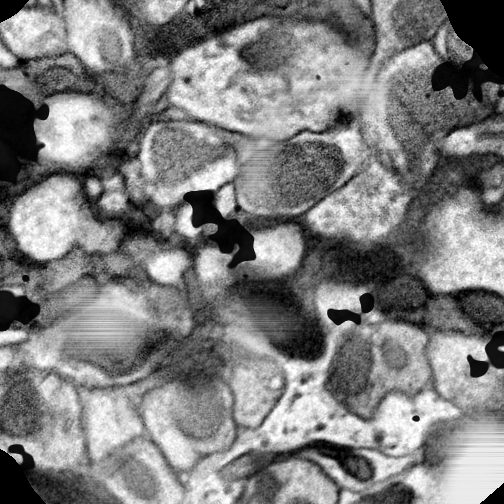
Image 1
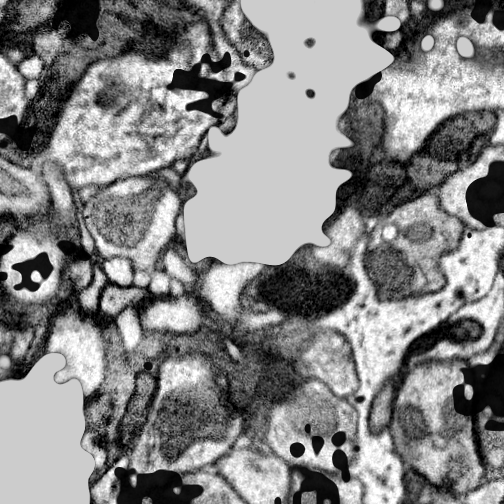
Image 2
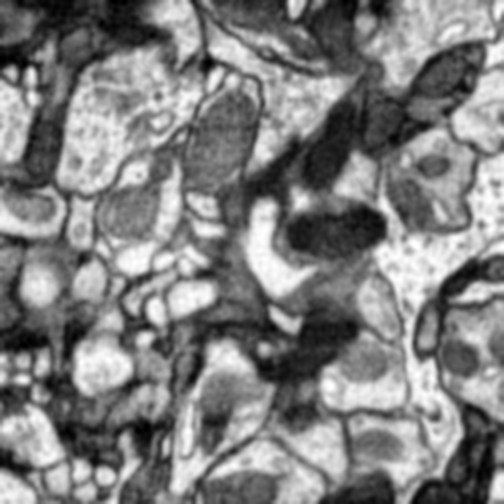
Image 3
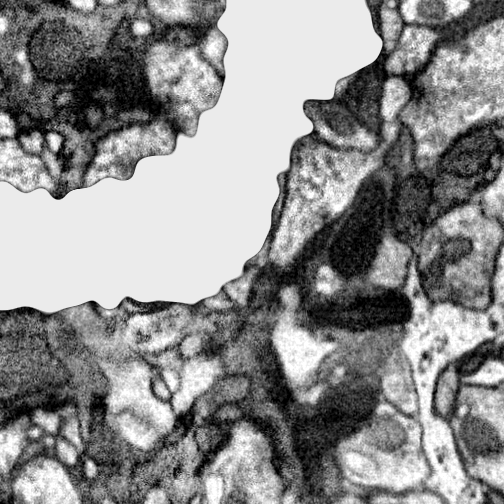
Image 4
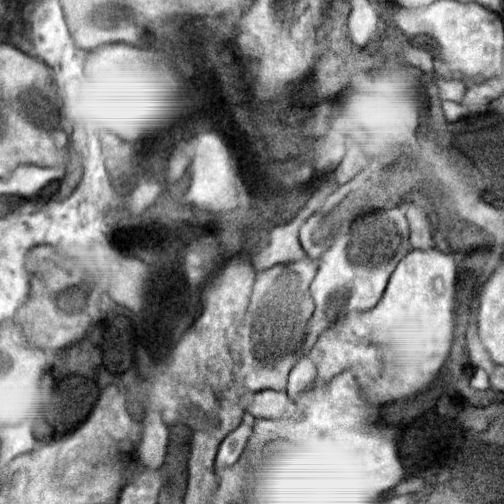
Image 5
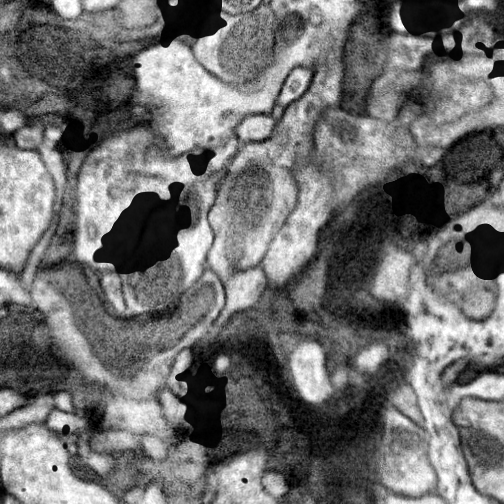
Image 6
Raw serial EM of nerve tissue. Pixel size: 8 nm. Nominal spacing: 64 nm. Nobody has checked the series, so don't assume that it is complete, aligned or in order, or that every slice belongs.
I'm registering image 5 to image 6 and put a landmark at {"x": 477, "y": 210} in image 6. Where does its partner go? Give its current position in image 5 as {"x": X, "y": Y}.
{"x": 57, "y": 344}

